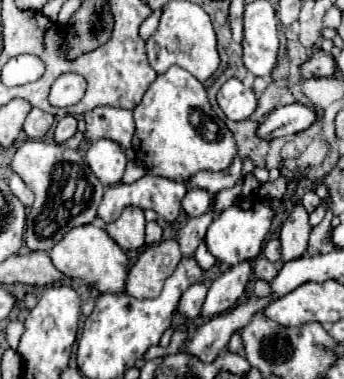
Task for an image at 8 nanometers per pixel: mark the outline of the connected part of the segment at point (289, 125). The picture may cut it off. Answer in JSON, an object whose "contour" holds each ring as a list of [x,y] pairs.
{"contour":[[[287,104],[287,106],[277,106],[271,110],[255,130],[257,138],[261,140],[273,140],[279,136],[291,136],[297,134],[305,128],[309,128],[315,122],[315,110],[303,104]]]}

